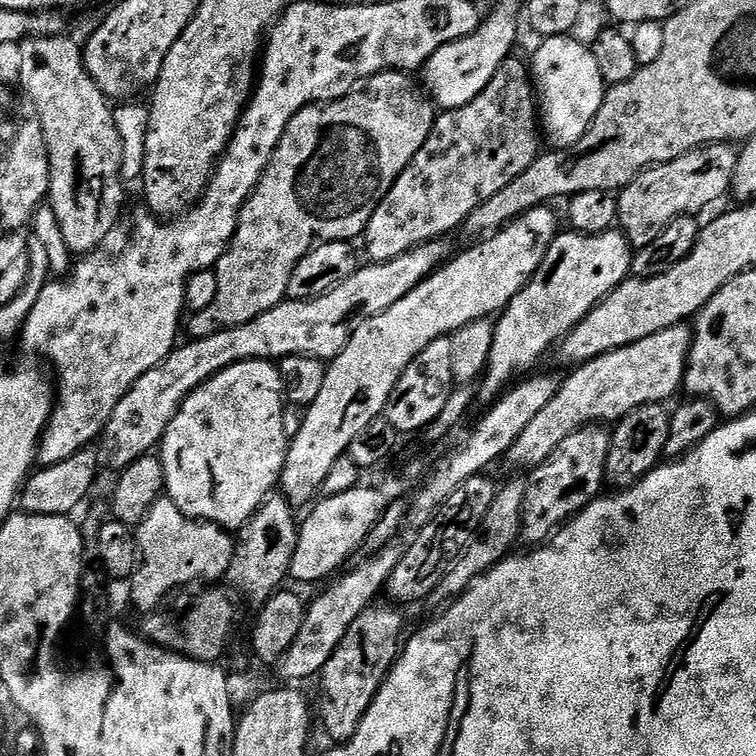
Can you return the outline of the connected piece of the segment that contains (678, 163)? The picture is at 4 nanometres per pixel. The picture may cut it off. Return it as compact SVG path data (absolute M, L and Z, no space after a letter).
M731 143L710 144L690 150L665 164L645 168L618 193L616 219L619 231L624 233L633 249L648 250L652 243L655 245L659 241L670 222L680 216L700 214L715 200L729 195L737 155L737 149Z

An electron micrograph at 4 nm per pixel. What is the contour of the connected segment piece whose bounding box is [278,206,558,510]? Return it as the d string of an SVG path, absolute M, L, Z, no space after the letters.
M541 206L530 210L525 216L504 225L499 232L473 243L476 244L473 248L466 249L461 256L455 255L439 271L428 276L414 290L410 290L406 298L394 302L394 306L382 310L382 314L374 314L370 319L356 325L348 345L327 365L326 382L322 385L321 392L311 397L312 405L304 412L302 430L298 430L298 434L291 437L278 485L290 507L294 510L304 507L307 509L321 495L320 487L327 482L328 475L336 468L336 463L345 459L354 438L358 438L358 434L362 434L362 430L366 430L370 422L385 415L385 408L393 390L420 352L426 350L436 339L451 337L452 333L462 330L462 326L470 322L495 317L528 285L558 235L556 216L548 208L551 207Z

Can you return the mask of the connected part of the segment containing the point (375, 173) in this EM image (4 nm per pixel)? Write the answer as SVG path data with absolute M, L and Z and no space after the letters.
M395 70L379 72L378 75L365 80L362 86L349 92L341 100L322 104L309 104L307 108L303 108L298 114L294 114L294 118L286 126L286 134L282 138L282 142L278 142L278 146L274 150L267 170L262 174L256 189L252 191L251 198L244 203L244 209L240 212L240 225L236 227L236 233L232 236L231 244L229 244L228 249L222 254L222 258L215 266L214 271L218 278L218 294L214 294L214 302L210 302L210 306L206 306L206 310L195 313L191 317L192 321L189 324L187 321L186 332L189 332L187 334L189 337L199 338L208 336L212 332L221 332L224 328L242 326L246 322L266 314L266 310L278 306L287 297L288 287L290 286L290 274L294 274L294 266L298 266L298 262L302 262L304 255L311 248L316 247L318 242L330 240L352 242L355 241L355 236L356 239L363 237L364 229L367 228L374 210L378 210L382 198L386 198L386 194L392 189L394 182L402 174L402 170L406 170L406 166L412 161L414 154L418 154L418 150L422 150L426 138L430 138L430 130L434 126L438 115L433 101L425 95L422 88L422 93L420 93L419 86L411 80L412 78L406 72Z

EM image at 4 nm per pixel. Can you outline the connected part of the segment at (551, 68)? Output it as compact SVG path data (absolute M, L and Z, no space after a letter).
M571 35L549 36L539 41L536 53L530 59L530 71L534 81L534 87L538 93L538 115L542 121L542 132L553 149L573 148L575 144L586 134L586 130L592 124L592 120L598 114L598 110L604 101L606 85L602 76L602 70L598 68L598 62L594 58L591 47L587 43L579 44L572 40Z

